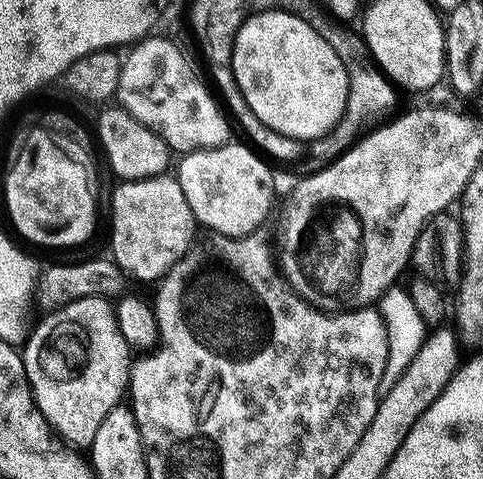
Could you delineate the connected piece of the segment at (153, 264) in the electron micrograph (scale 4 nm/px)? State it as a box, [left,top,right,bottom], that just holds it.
[110,175,196,282]

